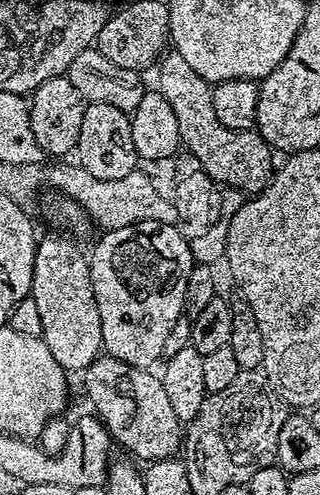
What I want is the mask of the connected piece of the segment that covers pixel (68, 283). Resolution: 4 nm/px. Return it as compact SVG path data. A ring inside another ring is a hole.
M41 237L36 244L34 256L34 280L31 297L38 307L42 320L40 337L44 339L46 348L50 348L50 356L58 360L58 364L66 372L82 372L96 358L101 357L104 350L102 340L102 320L98 316L98 300L94 296L92 277L88 267L89 259L71 242L71 237Z

